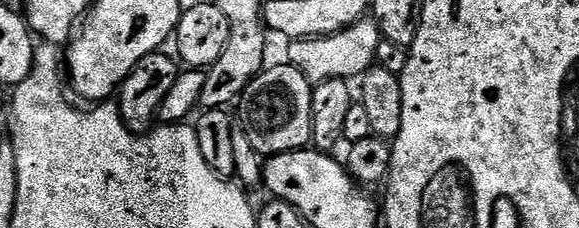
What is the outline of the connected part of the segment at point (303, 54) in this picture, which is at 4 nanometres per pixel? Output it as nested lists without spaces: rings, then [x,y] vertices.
[[[373,17],[361,18],[356,24],[344,28],[335,34],[324,34],[321,38],[299,38],[291,41],[286,50],[289,65],[300,71],[312,84],[324,80],[361,79],[362,75],[375,65],[376,48],[384,41],[380,28]]]

